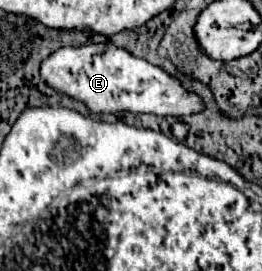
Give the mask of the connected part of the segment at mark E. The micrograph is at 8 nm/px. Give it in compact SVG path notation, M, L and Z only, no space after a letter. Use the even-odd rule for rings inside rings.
M113 44L61 48L41 64L41 80L49 88L83 102L91 114L151 112L157 116L185 116L203 110L201 98L185 92L183 86L159 66L135 58Z

